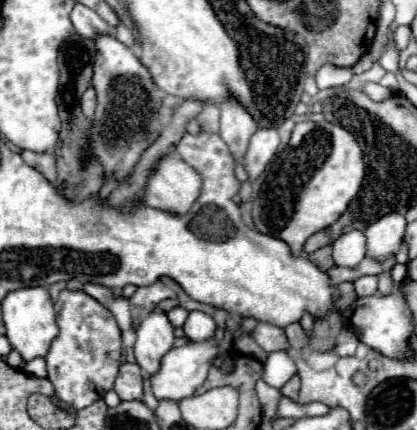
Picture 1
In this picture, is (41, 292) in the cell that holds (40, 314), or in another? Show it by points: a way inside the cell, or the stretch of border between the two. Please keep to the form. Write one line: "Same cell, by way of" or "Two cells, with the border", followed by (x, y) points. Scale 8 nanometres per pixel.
Same cell, by way of (36, 303)

